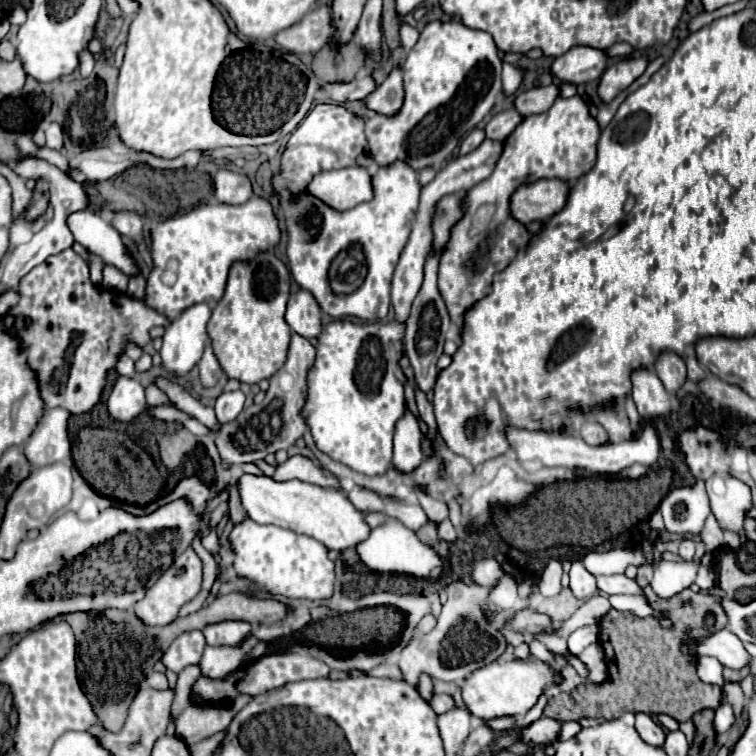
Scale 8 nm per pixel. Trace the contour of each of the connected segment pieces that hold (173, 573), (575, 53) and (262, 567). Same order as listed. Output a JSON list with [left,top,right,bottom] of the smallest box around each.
[[134,550,202,626],[550,46,606,84],[230,518,334,600]]

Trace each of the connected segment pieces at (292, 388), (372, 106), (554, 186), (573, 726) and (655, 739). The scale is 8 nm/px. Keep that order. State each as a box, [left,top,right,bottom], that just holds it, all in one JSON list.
[[216,332,316,468],[364,68,404,116],[512,180,570,224],[557,721,581,743],[636,714,664,748]]

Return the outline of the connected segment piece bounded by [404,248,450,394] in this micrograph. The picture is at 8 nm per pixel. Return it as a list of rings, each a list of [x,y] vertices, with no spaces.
[[[430,248],[430,254],[426,258],[424,264],[424,282],[422,288],[418,292],[418,296],[414,298],[410,316],[406,320],[406,332],[404,332],[404,348],[406,348],[406,356],[410,358],[410,364],[414,368],[416,374],[416,384],[420,390],[424,390],[426,394],[432,392],[434,388],[434,380],[438,378],[438,368],[436,362],[444,352],[444,342],[446,342],[446,332],[450,328],[450,318],[446,312],[446,306],[442,302],[442,296],[436,288],[436,272],[438,272],[438,250]]]

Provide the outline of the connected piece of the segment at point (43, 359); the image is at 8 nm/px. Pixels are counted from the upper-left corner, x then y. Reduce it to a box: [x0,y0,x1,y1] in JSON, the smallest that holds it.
[12,248,168,414]

